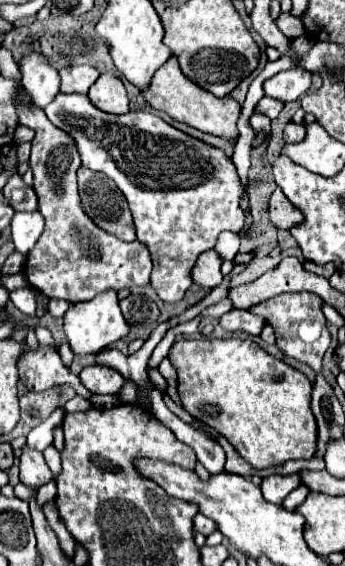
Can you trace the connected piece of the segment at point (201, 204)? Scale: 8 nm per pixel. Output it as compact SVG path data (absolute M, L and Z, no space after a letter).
M57 94L45 110L47 118L55 126L67 130L75 138L79 154L83 154L83 166L107 174L127 198L137 228L137 240L147 244L153 258L151 286L155 288L159 298L163 298L165 302L181 300L185 290L191 286L189 272L197 256L215 246L219 232L239 232L245 224L245 214L241 208L245 184L241 182L233 160L221 148L209 146L173 128L155 114L143 110L123 116L107 114L97 110L83 94Z

